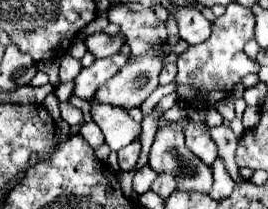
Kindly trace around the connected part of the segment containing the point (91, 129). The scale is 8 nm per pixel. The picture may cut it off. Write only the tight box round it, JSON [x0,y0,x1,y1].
[79,121,104,149]

